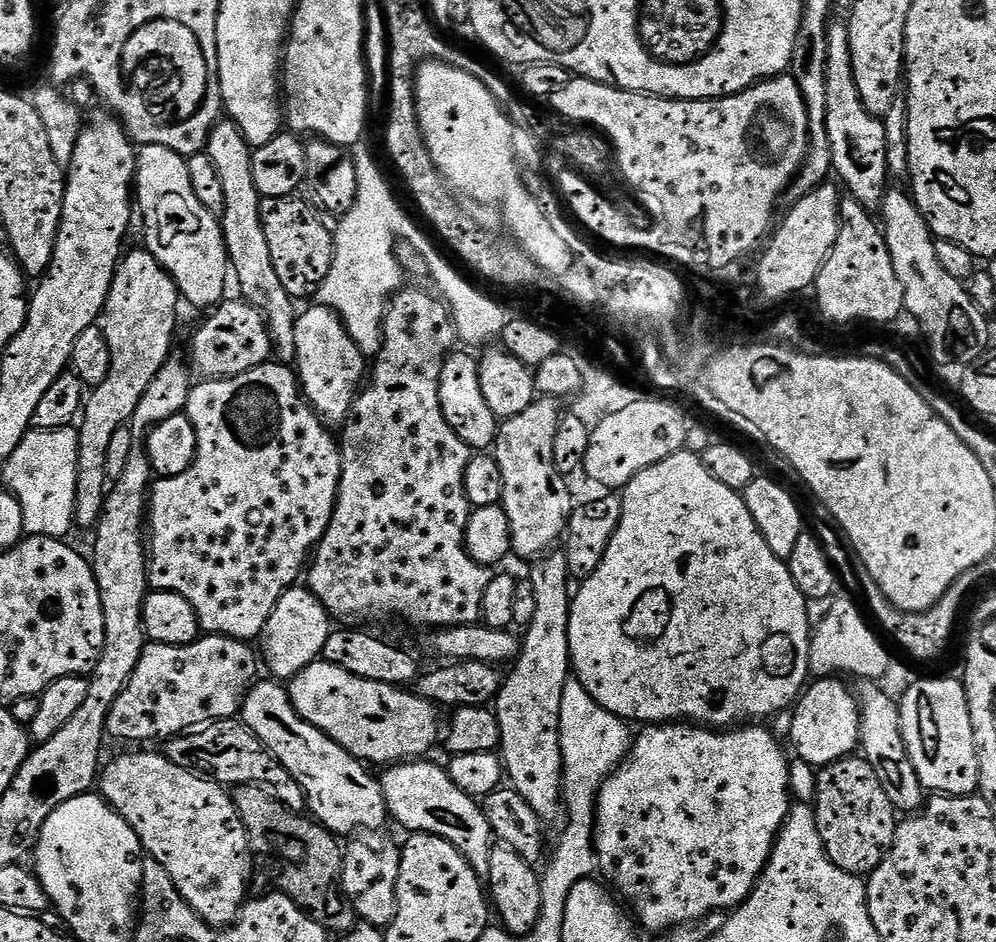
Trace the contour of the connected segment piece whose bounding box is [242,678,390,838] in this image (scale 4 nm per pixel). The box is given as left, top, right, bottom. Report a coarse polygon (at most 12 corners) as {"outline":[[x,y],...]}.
{"outline":[[257,679],[242,722],[340,838],[383,829],[379,779]]}

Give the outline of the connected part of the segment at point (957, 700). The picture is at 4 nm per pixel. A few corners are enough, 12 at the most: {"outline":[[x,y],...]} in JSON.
{"outline":[[920,680],[898,703],[929,793],[973,795],[980,763],[963,683]]}

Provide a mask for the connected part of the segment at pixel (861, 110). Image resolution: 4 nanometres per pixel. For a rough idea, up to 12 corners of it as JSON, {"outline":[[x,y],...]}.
{"outline":[[847,25],[828,27],[832,169],[871,213],[890,182],[883,121],[864,106]]}

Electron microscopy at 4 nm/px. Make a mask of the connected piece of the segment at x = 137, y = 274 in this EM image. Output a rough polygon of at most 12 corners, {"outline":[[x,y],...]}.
{"outline":[[127,253],[102,313],[110,374],[78,420],[75,523],[110,491],[106,450],[173,351],[181,293]]}

